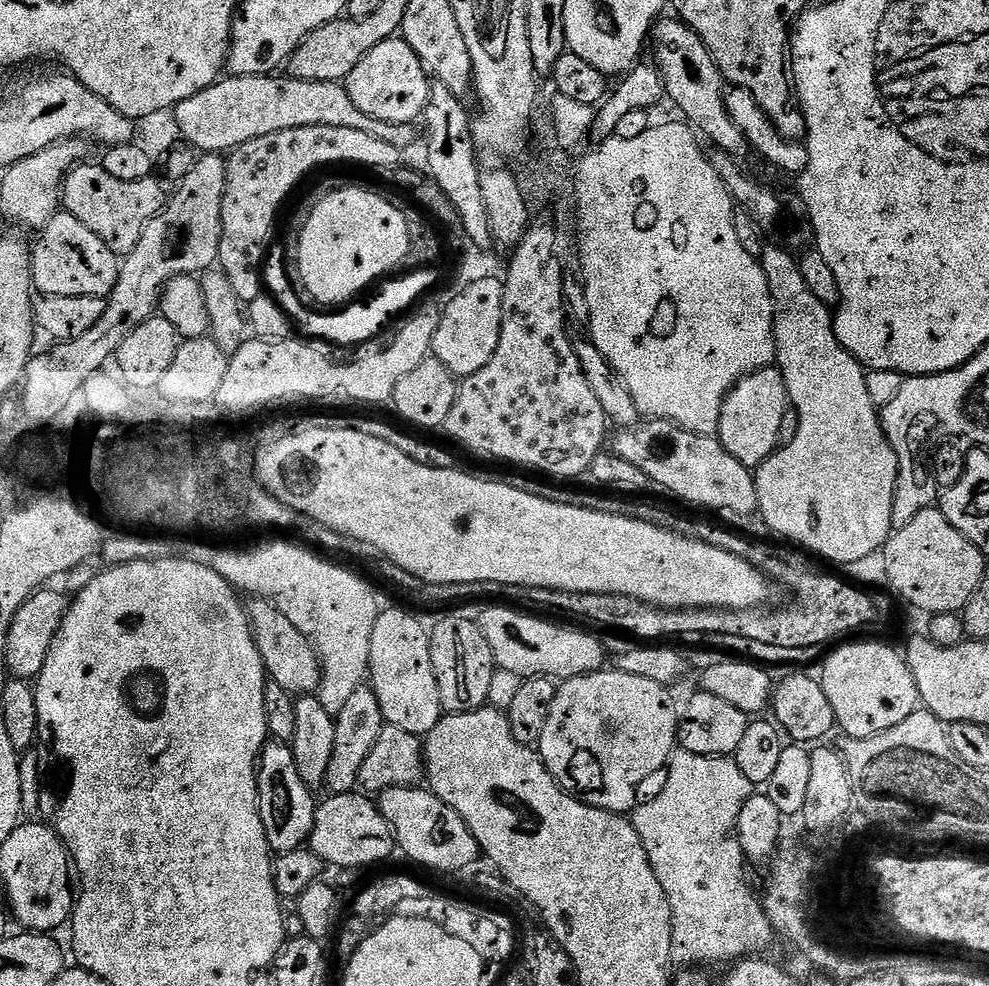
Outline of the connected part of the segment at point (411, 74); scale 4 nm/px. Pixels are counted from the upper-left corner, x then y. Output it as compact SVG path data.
M393 38L378 42L378 46L374 46L374 50L370 50L354 70L350 70L346 87L350 102L354 102L362 114L370 114L370 118L378 118L382 122L412 124L423 117L430 77L408 43L402 38Z

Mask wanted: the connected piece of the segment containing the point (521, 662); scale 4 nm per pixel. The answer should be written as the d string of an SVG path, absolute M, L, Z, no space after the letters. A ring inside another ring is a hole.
M488 608L478 623L486 642L490 642L490 654L494 654L499 670L510 670L522 678L546 676L563 682L575 676L599 672L605 667L604 644L588 632L576 628L559 628L548 620L515 612L512 608Z

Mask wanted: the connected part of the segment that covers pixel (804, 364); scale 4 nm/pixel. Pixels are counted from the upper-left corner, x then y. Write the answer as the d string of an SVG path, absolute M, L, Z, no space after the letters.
M765 247L758 257L774 306L775 367L784 376L789 401L820 400L820 404L806 405L800 412L792 441L777 447L770 459L763 460L755 469L758 516L764 519L770 531L836 564L856 564L875 552L877 555L894 531L892 503L898 478L898 458L880 424L880 412L874 402L870 402L864 365L838 342L832 325L833 313L829 305L818 302L818 298L810 294L810 286L806 286L802 279L799 259L789 249L775 247Z

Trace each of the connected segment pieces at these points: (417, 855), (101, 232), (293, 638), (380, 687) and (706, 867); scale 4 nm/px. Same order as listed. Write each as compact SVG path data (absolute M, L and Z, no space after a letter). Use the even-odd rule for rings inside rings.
M427 787L391 788L379 793L378 807L396 835L399 851L405 852L416 864L433 868L436 872L456 872L460 864L472 864L481 855L474 834L464 819L442 798L438 798Z
M85 162L76 165L64 178L62 185L62 208L69 212L86 230L98 234L106 246L116 253L117 257L129 256L138 246L138 238L150 222L160 213L161 208L166 204L166 192L160 189L156 178L147 176L138 182L118 182L118 178L110 178L106 170L99 164Z
M253 599L247 605L248 622L252 625L254 642L260 651L267 679L282 686L282 690L293 694L312 694L320 687L322 669L320 660L313 648L300 631L274 607L269 600Z
M387 608L381 611L374 622L374 634L370 634L370 662L368 663L368 680L372 692L378 698L378 706L382 706L385 724L398 726L398 730L406 730L406 734L418 737L427 736L442 718L440 695L438 694L438 678L434 678L434 662L430 662L430 632L416 616L403 612L400 608Z
M683 750L673 751L664 778L660 793L645 804L644 801L637 803L630 819L634 830L638 830L638 838L642 838L642 846L646 846L650 866L654 866L658 882L662 882L662 890L666 890L666 902L670 902L672 964L708 966L704 964L720 964L723 960L739 962L767 953L764 951L772 944L774 929L764 912L761 897L748 889L748 880L744 877L746 857L736 835L738 814L754 794L750 778L738 770L738 762L732 756L703 756Z

